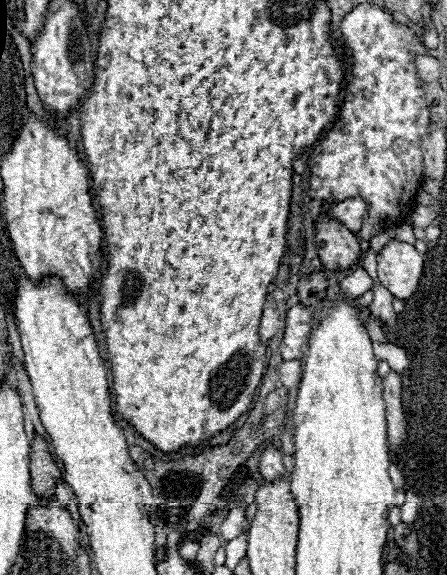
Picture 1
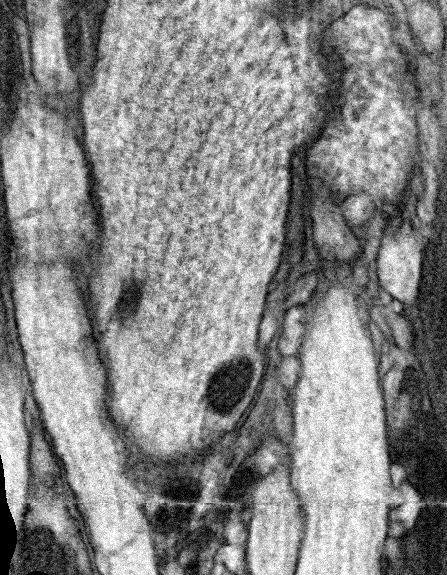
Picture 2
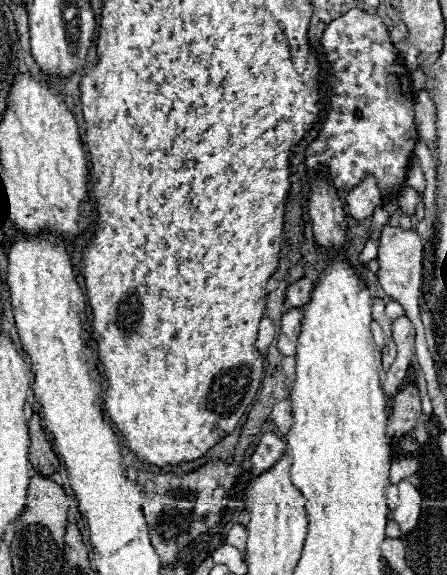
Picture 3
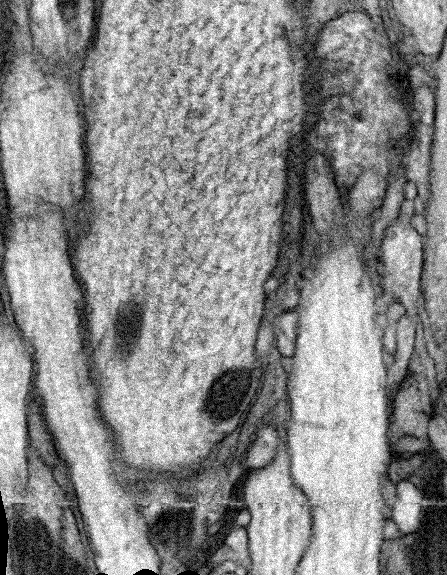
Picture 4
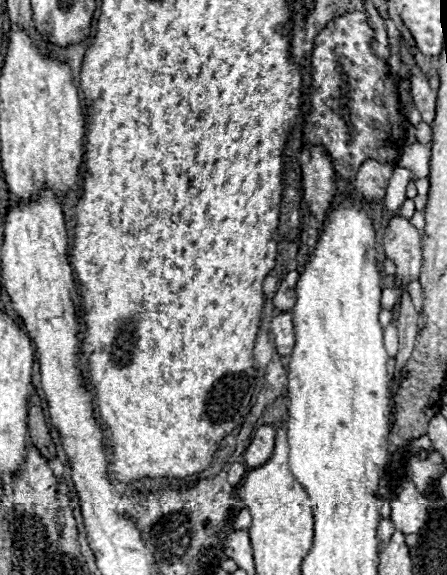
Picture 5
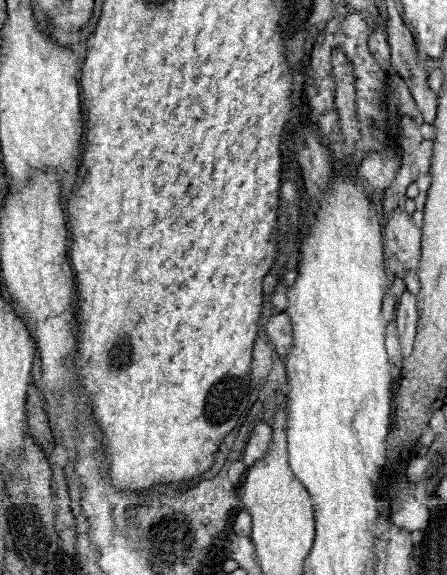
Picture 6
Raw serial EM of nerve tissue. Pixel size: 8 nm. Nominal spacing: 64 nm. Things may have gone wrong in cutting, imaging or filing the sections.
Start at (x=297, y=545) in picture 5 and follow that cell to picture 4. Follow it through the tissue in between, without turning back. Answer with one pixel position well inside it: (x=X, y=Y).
(x=280, y=533)

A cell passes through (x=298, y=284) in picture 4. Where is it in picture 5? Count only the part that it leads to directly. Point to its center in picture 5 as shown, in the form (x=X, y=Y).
(x=284, y=300)

